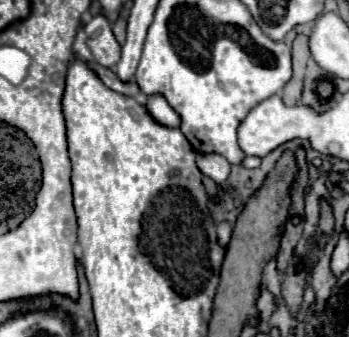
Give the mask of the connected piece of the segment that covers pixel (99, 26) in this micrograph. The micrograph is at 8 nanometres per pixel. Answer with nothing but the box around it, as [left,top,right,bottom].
[86,16,120,70]

